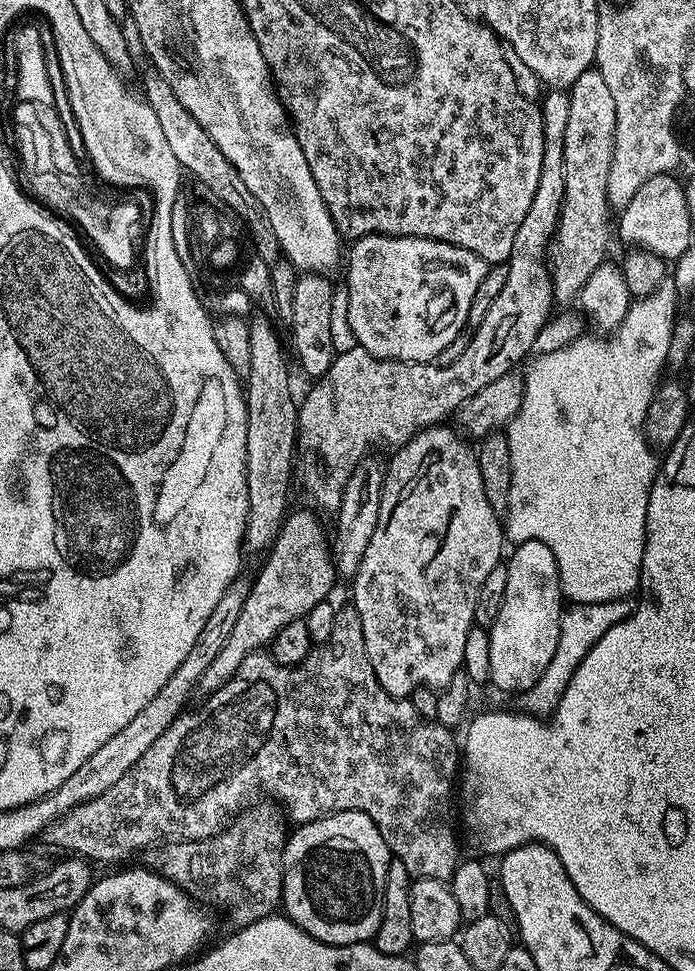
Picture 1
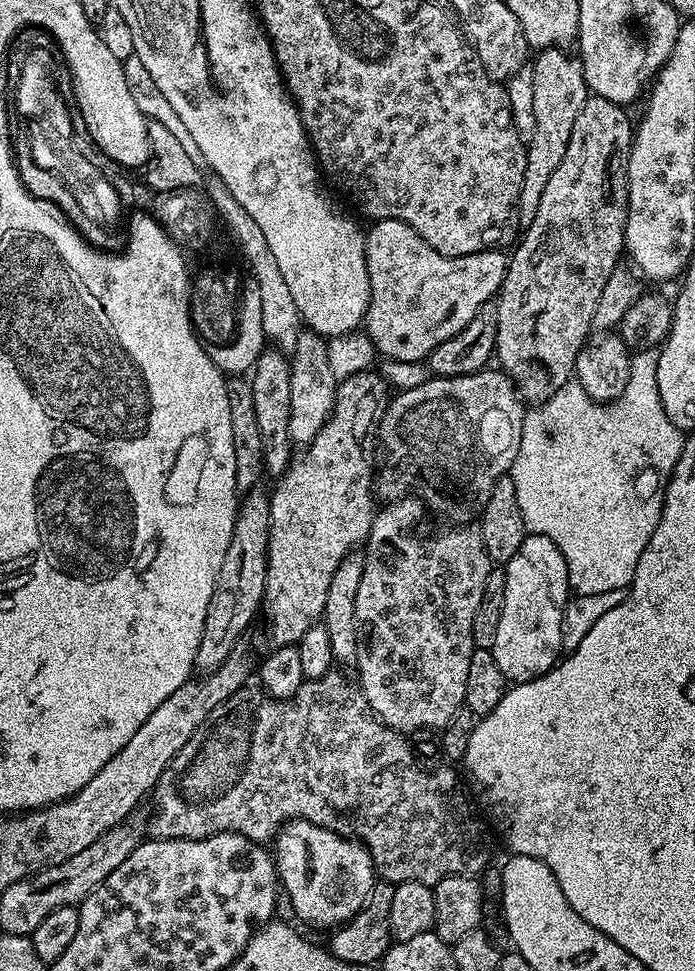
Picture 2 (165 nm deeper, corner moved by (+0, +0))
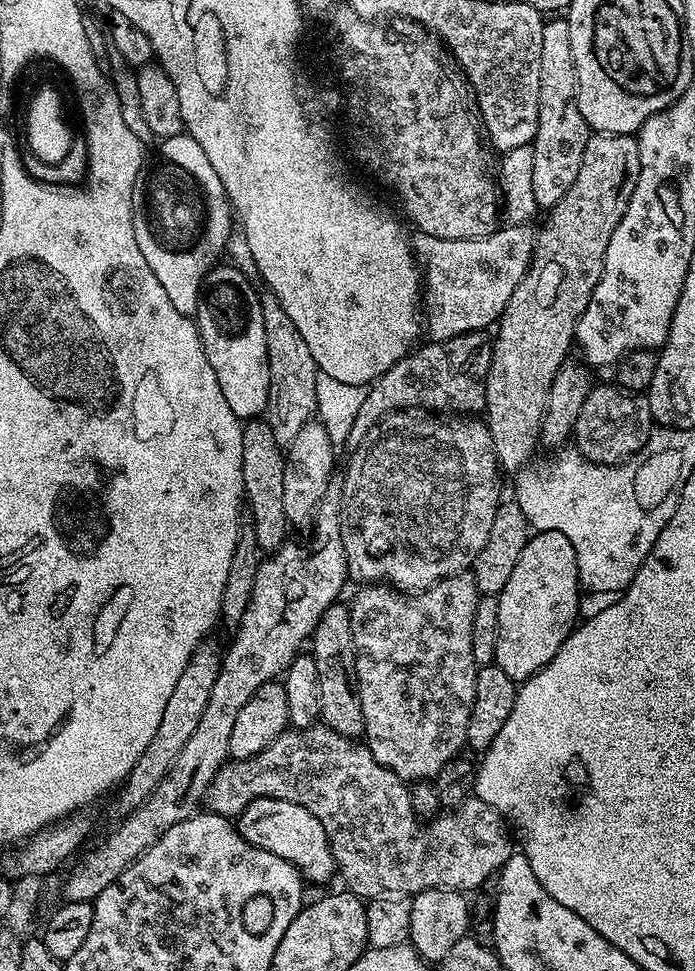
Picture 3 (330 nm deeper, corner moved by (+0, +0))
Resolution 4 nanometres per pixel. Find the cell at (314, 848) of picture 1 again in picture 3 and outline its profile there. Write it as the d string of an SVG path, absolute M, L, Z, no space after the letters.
M258 798L235 817L234 823L246 842L293 864L309 885L324 884L337 875L336 855L326 838L326 830L322 830L322 822L318 822L310 810L294 802Z

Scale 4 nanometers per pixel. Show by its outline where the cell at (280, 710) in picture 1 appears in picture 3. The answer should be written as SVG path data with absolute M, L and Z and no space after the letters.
M323 722L299 730L285 730L256 756L245 760L229 759L210 782L206 808L219 816L235 818L258 798L294 802L310 810L310 814L322 822L322 830L326 830L326 838L336 855L339 879L344 879L343 887L361 898L385 896L391 892L415 894L427 888L455 888L457 892L468 894L471 888L486 883L491 876L493 879L514 855L512 840L508 837L509 825L486 802L469 798L462 801L459 808L422 822L411 808L409 785L383 768L363 743L338 734Z

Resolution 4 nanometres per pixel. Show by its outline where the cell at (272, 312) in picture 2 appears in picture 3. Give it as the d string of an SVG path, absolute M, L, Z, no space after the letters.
M263 293L260 305L270 369L270 394L267 396L265 415L274 433L274 440L286 448L298 436L302 426L317 415L316 378L319 368L310 353L310 346L303 341L302 334L272 293Z

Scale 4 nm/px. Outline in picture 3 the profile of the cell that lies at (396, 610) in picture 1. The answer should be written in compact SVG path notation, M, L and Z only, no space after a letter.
M471 571L459 572L457 576L447 576L424 592L415 594L401 594L397 589L381 582L366 584L359 589L353 600L350 600L352 614L352 633L356 647L356 688L360 692L362 702L362 718L364 719L363 739L370 750L370 754L386 770L390 770L400 780L405 782L431 781L446 766L448 760L461 755L466 744L466 726L470 722L470 710L474 706L474 682L478 665L474 662L474 646L470 646L470 634L474 626L474 610L480 601L480 591Z

